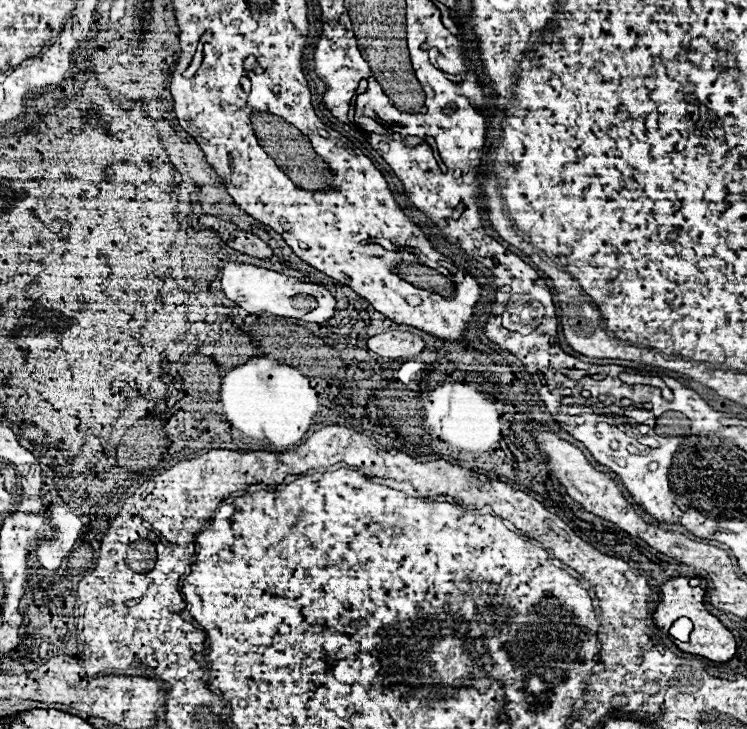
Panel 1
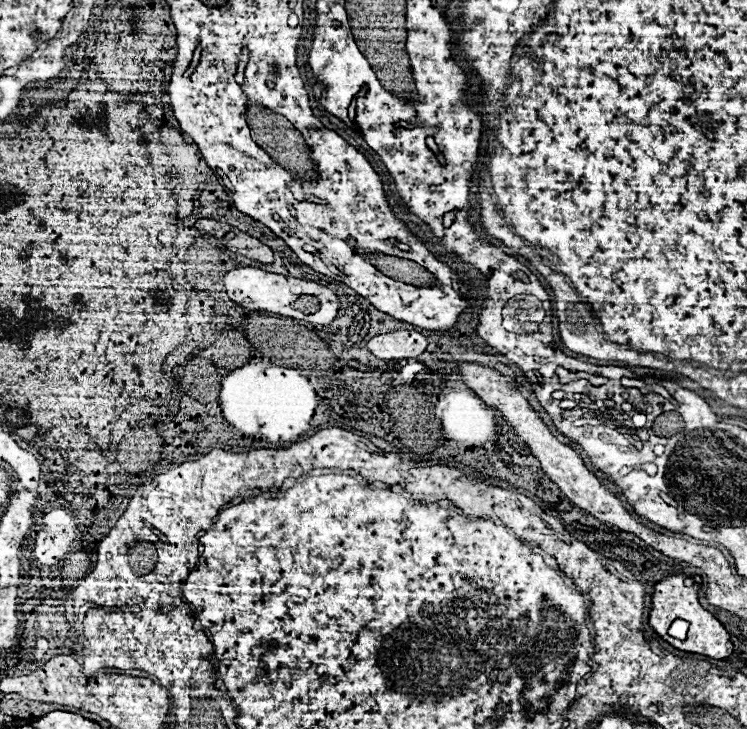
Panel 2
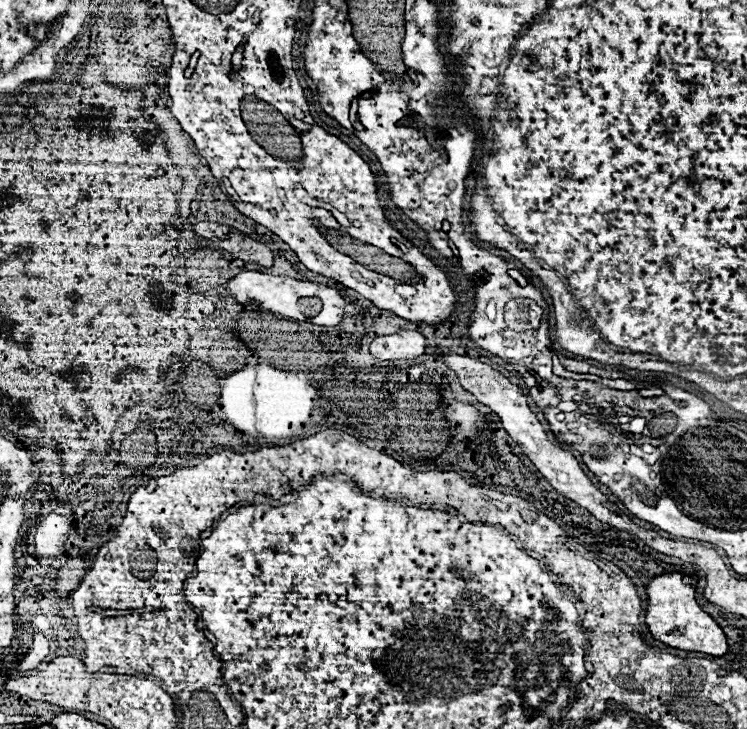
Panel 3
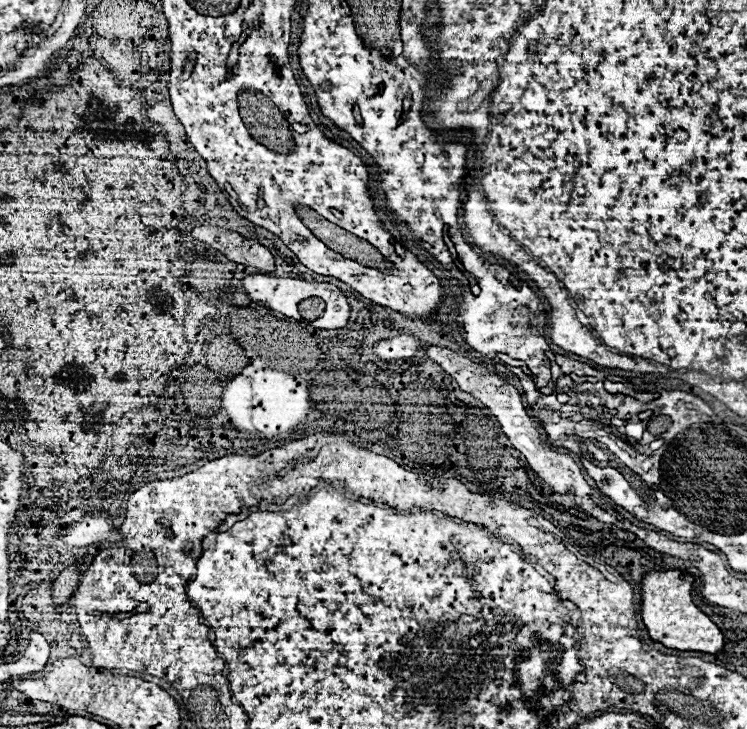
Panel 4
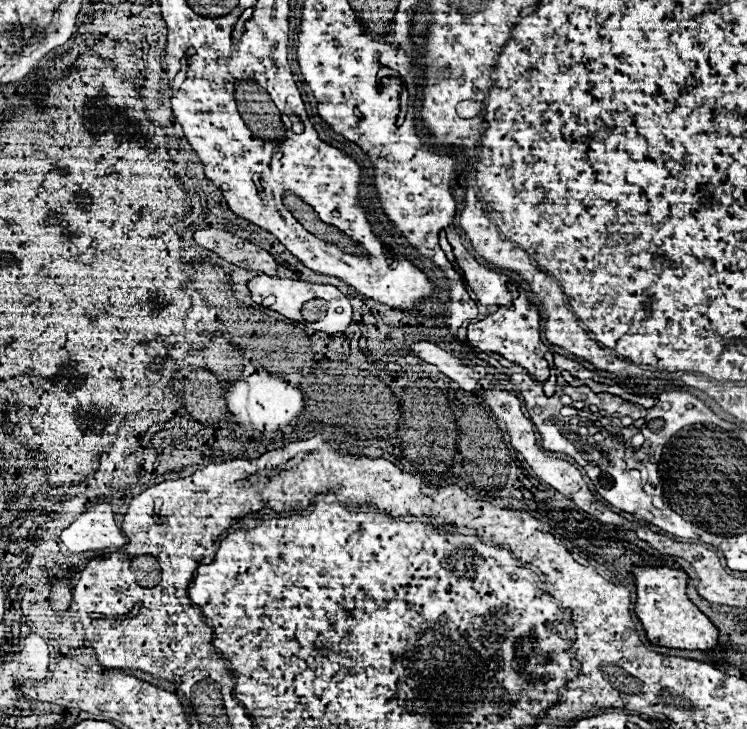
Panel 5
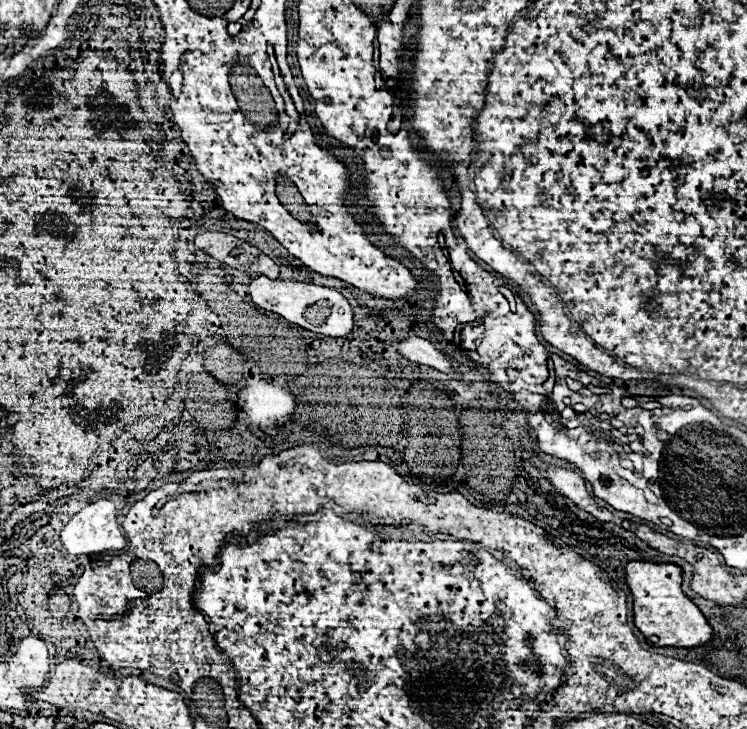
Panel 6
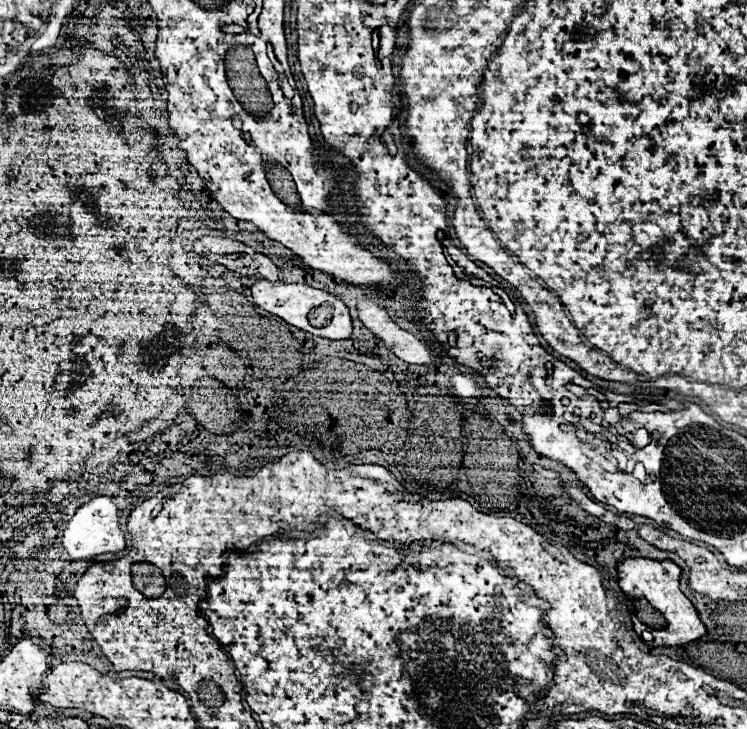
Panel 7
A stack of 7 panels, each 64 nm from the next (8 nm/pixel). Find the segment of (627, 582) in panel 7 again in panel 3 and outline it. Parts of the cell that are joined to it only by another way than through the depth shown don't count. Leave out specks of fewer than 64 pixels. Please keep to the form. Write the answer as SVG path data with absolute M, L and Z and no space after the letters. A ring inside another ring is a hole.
M664 574L656 576L648 584L648 612L646 612L646 624L656 640L662 640L664 644L686 650L686 652L704 652L710 656L724 656L728 652L728 642L726 634L722 628L712 620L710 614L706 614L696 598L694 586L688 586L682 582L682 574ZM674 628L684 628L682 634L672 634ZM718 644L718 646L716 646Z

